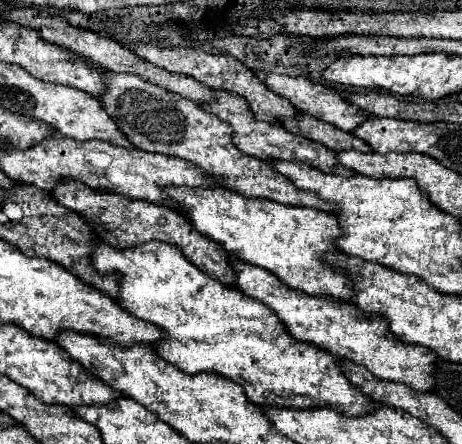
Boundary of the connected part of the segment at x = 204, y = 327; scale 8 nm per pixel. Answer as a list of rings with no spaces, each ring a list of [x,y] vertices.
[[[151,241],[121,251],[97,243],[93,267],[99,273],[123,275],[117,295],[119,305],[165,331],[167,337],[151,347],[181,371],[189,375],[201,371],[225,375],[241,383],[251,403],[265,407],[313,409],[325,405],[349,417],[375,411],[375,403],[341,373],[339,359],[311,343],[293,341],[267,305],[209,277],[189,263],[177,247]]]

